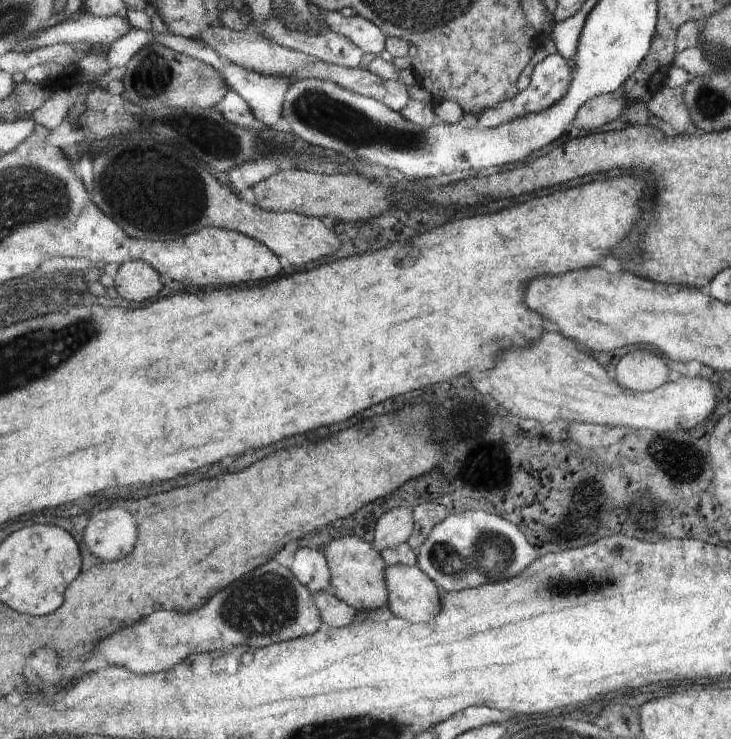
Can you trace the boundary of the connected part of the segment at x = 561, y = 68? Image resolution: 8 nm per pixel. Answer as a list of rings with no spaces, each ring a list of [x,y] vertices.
[[[559,53],[547,55],[532,68],[529,84],[522,91],[518,91],[511,100],[503,101],[481,113],[477,119],[478,126],[481,129],[493,128],[509,122],[512,118],[539,112],[557,102],[566,93],[571,78],[571,68],[567,66],[566,60],[559,56]]]

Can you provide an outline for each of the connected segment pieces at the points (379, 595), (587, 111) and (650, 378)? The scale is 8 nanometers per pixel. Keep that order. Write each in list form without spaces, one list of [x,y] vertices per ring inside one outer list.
[[[341,536],[339,540],[333,540],[327,546],[324,554],[330,563],[333,594],[360,611],[375,612],[383,607],[389,607],[390,594],[386,581],[388,564],[373,543],[361,540],[357,536]]]
[[[618,90],[590,98],[576,110],[570,125],[577,129],[595,130],[621,114],[624,99]]]
[[[642,349],[627,352],[614,367],[616,375],[613,379],[619,386],[630,392],[645,392],[665,384],[673,366],[667,360]]]

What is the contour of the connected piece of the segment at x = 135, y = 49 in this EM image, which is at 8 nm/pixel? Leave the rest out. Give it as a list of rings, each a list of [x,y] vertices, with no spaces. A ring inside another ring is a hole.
[[[134,29],[114,42],[108,52],[108,61],[113,66],[127,66],[128,62],[142,49],[156,42],[154,31]]]

